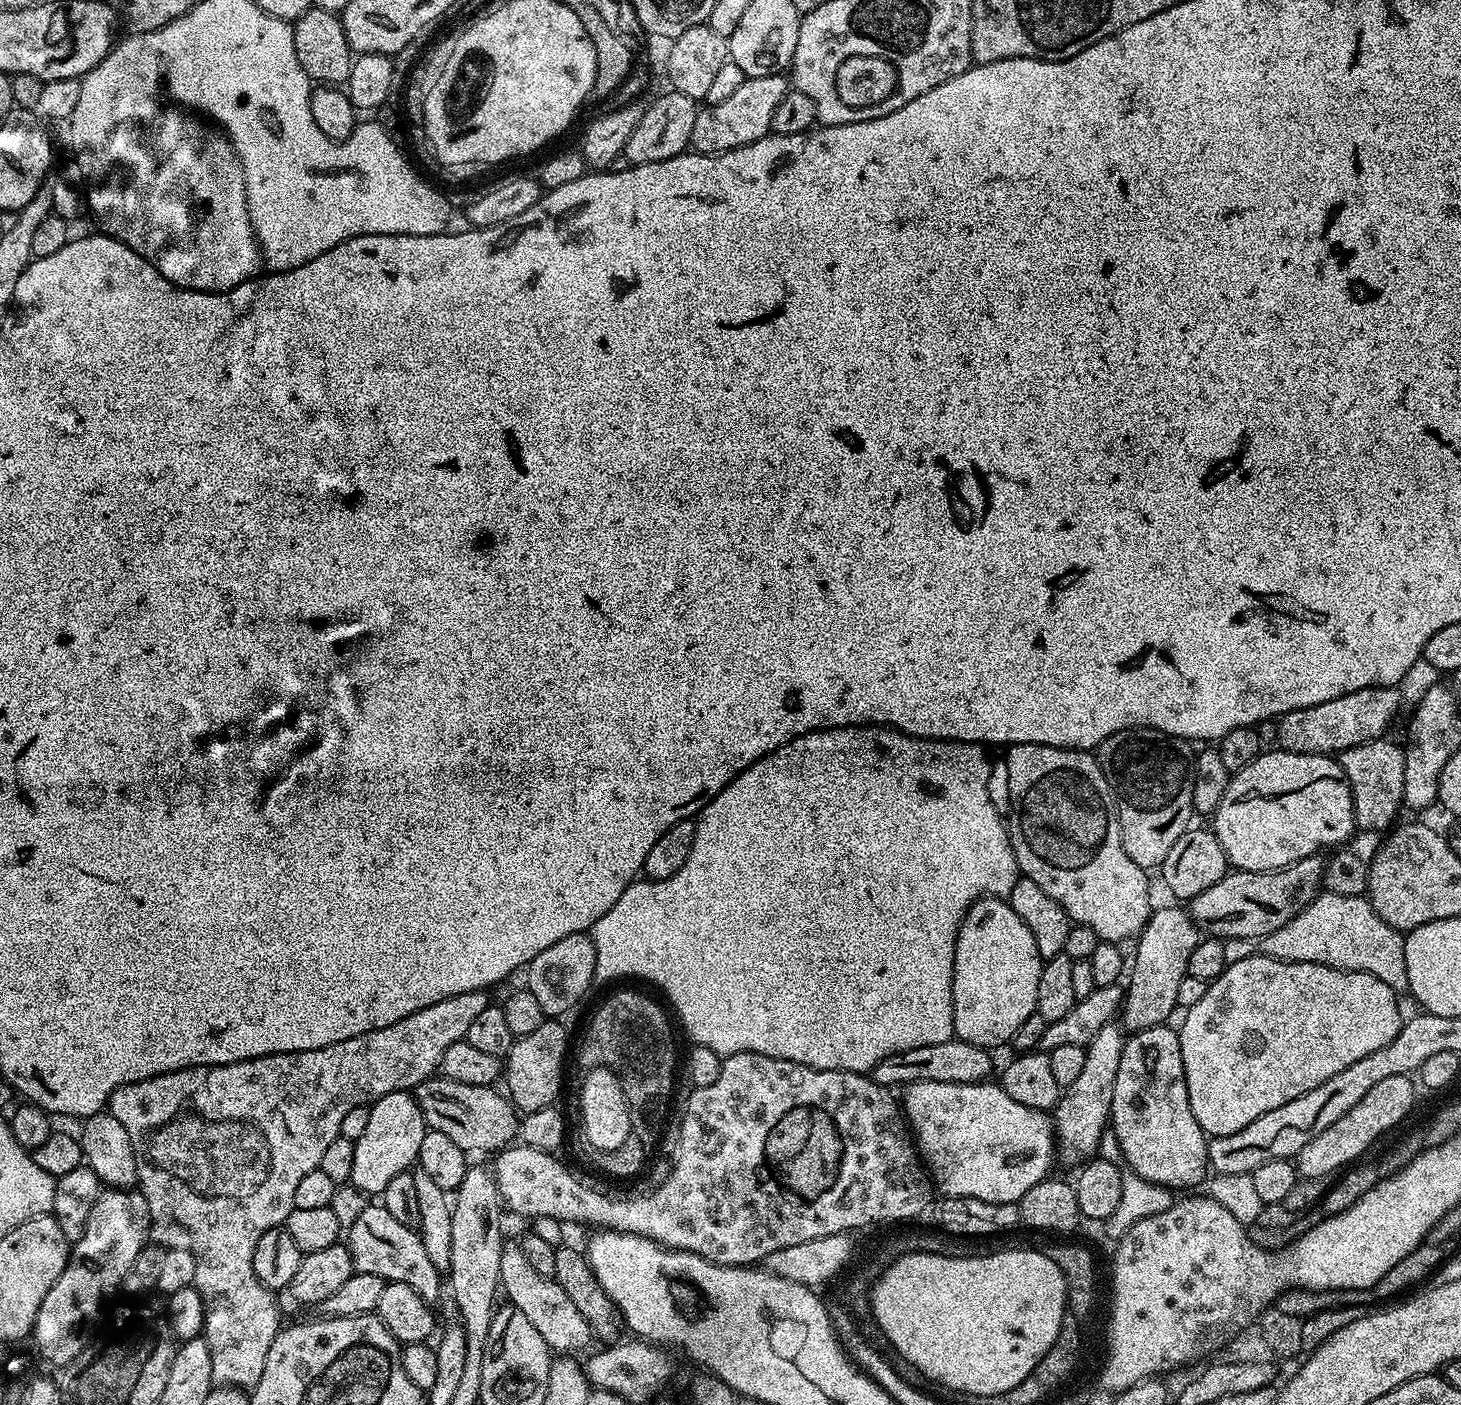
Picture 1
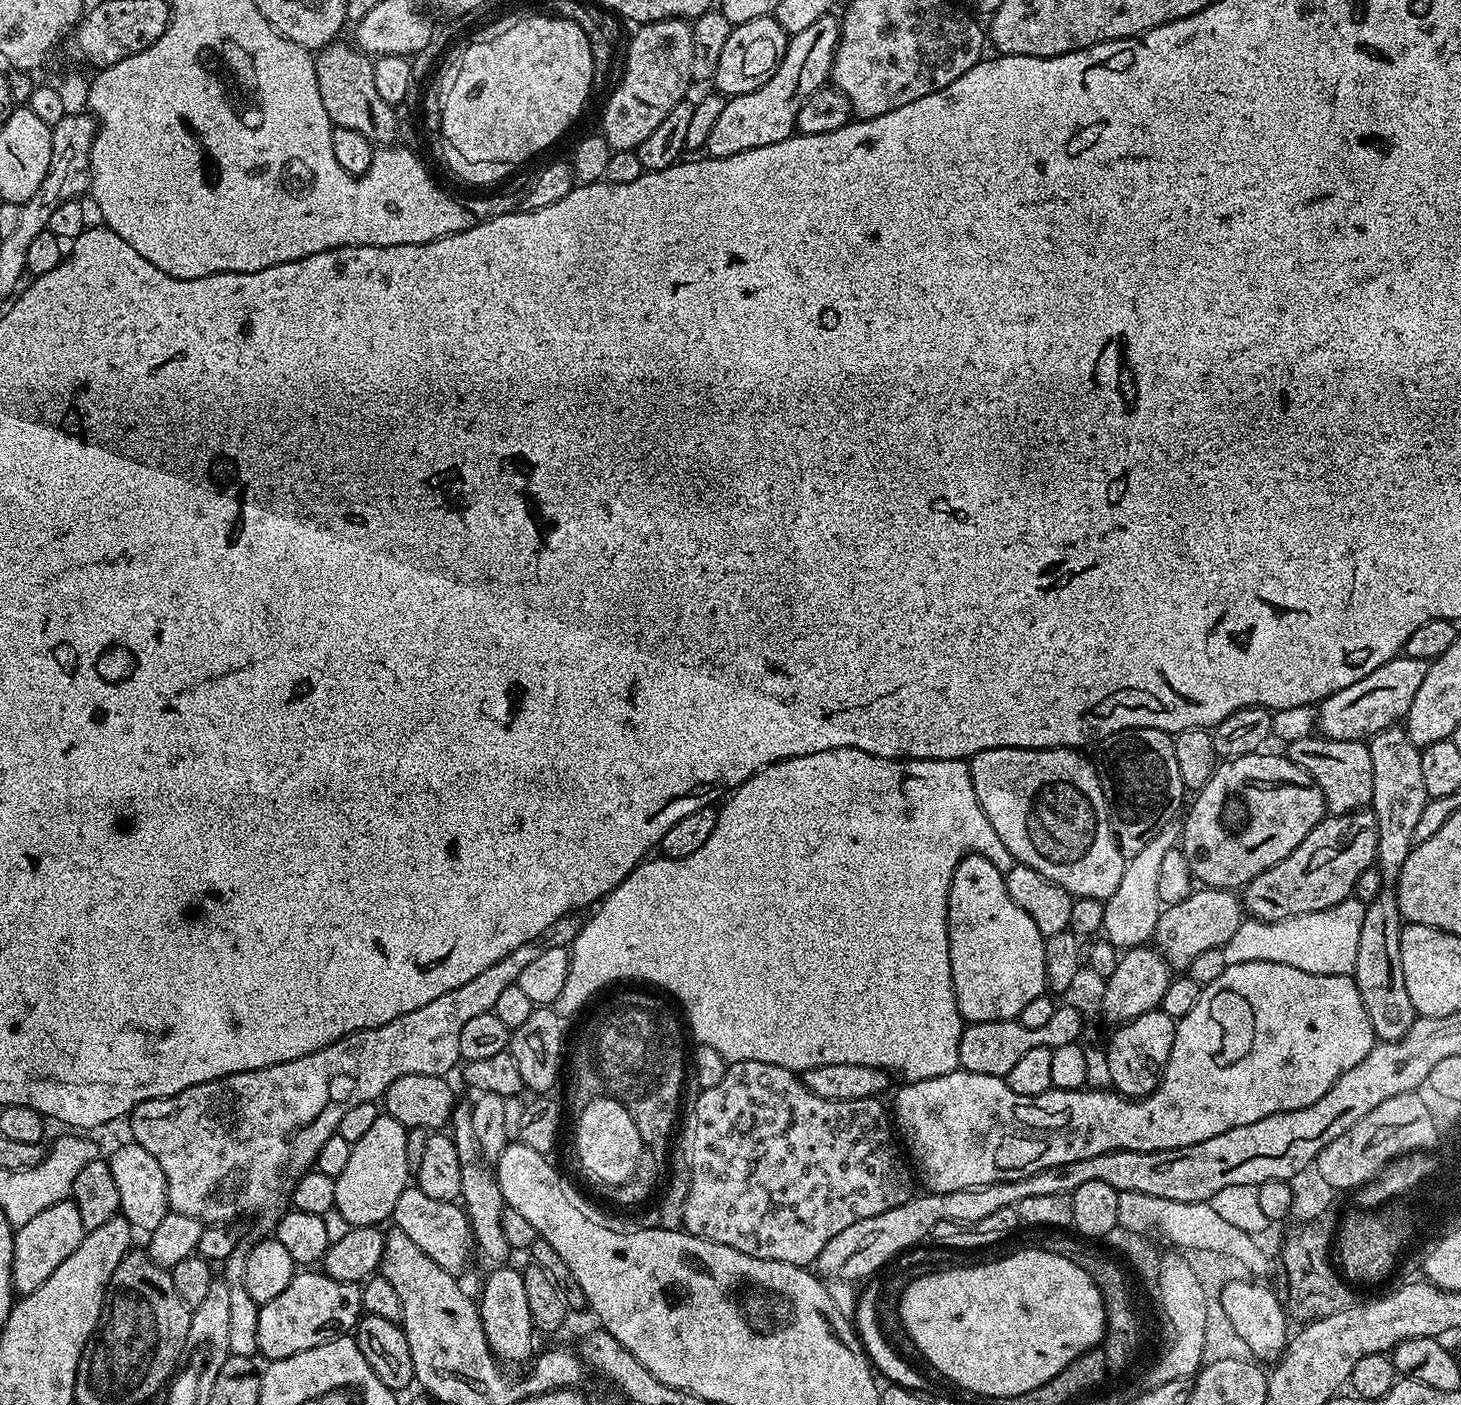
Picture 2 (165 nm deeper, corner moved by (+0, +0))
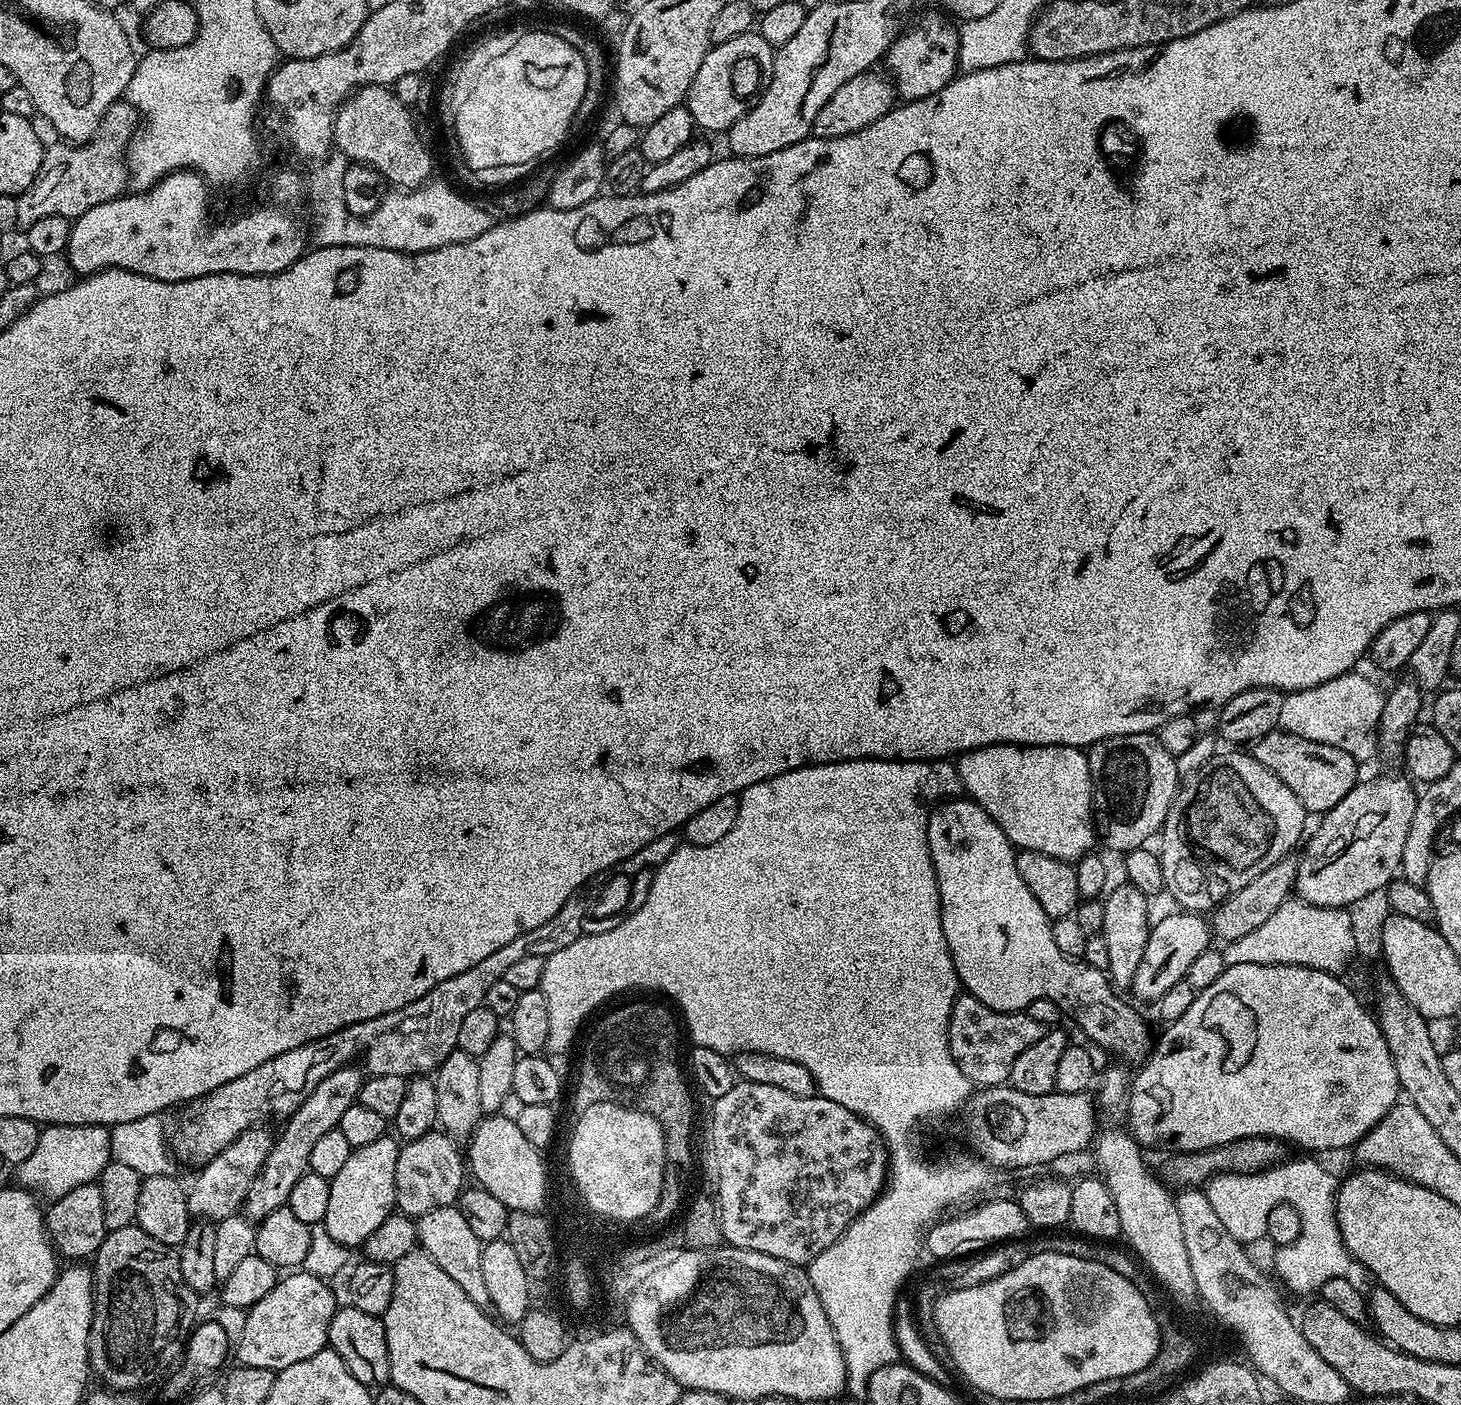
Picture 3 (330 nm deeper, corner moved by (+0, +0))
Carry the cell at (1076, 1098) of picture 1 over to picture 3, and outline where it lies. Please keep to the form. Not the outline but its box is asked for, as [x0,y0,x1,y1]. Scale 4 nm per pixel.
[1130,910,1214,1002]

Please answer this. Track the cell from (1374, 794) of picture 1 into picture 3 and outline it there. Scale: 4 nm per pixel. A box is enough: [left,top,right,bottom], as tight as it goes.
[1250,730,1358,814]

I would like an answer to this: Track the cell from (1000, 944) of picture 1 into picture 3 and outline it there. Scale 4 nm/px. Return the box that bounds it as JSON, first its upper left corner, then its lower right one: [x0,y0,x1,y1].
[928,798,1154,1061]

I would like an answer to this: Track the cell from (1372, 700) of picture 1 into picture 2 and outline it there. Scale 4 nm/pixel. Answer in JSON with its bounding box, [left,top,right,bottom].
[1316,655,1429,742]

